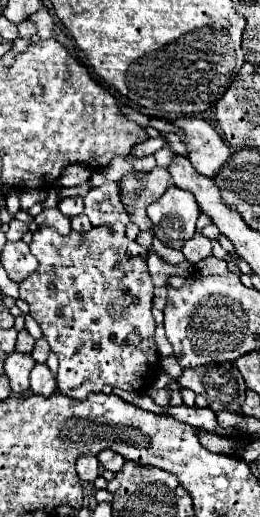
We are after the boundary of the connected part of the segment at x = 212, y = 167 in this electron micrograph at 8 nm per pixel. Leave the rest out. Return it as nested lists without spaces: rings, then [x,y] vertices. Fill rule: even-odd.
[[[182,117],[174,123],[186,133],[186,149],[194,169],[210,179],[218,175],[218,171],[222,171],[222,165],[226,165],[226,161],[230,161],[234,155],[234,149],[228,147],[218,131],[202,119]]]

